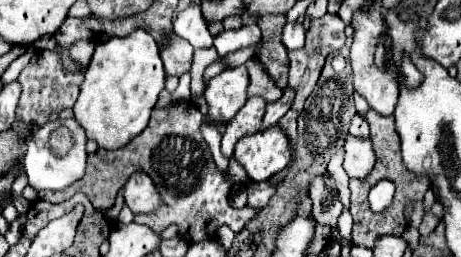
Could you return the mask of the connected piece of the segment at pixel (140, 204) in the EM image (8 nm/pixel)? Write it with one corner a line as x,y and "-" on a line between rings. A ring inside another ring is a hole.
136,172
128,178
128,182
122,188
122,194
124,194
124,204
134,214
152,212
160,204
154,182
150,180
150,176
146,176
142,172

